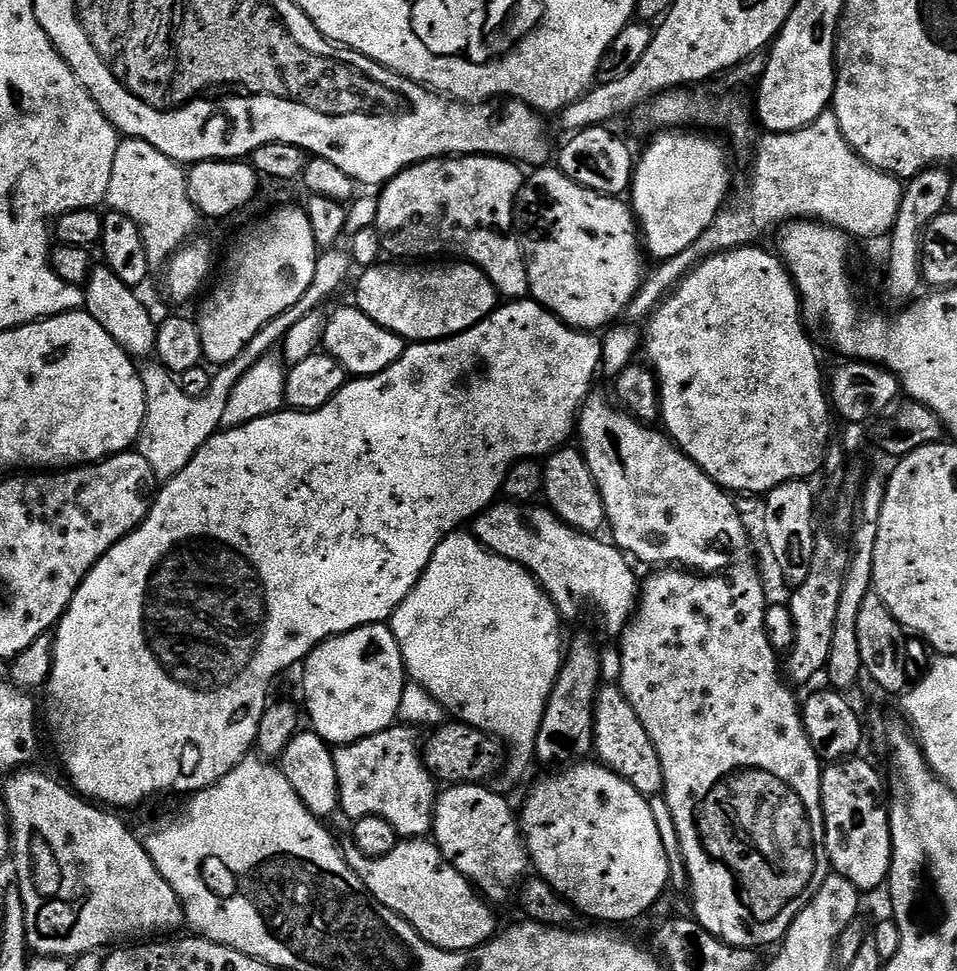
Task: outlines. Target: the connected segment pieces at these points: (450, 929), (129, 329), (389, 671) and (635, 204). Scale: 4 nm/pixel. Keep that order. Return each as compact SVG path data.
M404 838L382 858L370 858L354 846L343 849L348 865L358 874L366 890L378 903L398 914L423 940L444 952L469 952L497 935L493 905L474 885L445 860L428 838Z
M96 266L89 272L83 290L83 311L88 312L90 318L94 318L94 322L98 322L98 326L102 326L102 330L106 330L106 334L110 334L110 338L114 338L114 342L118 342L129 356L151 357L155 353L157 321L152 320L147 306L136 297L137 289L126 286L126 282L122 282L122 278L118 278L118 274L107 266Z
M387 623L367 624L361 628L355 628L349 632L343 632L337 636L332 636L328 640L323 640L313 652L302 662L304 668L304 700L308 703L308 712L306 708L306 716L312 719L310 724L311 731L316 732L330 746L339 746L341 744L353 744L362 738L366 738L370 734L378 734L382 730L392 727L398 720L398 706L402 703L402 690L406 683L406 673L404 671L404 659L398 650L398 642L394 638L391 627Z
M664 130L656 134L635 161L630 207L642 233L643 247L651 259L653 256L653 261L674 258L674 254L682 254L686 246L698 242L698 234L702 234L702 230L706 230L725 207L724 199L732 188L732 168L728 165L727 150L712 136L715 135L701 134L696 130Z

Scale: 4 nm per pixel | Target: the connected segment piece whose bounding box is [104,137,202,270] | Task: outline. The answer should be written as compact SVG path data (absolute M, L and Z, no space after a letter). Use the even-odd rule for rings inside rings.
M127 137L121 141L118 154L114 154L114 170L110 170L110 186L104 199L111 211L126 214L138 225L147 261L154 270L161 269L181 245L195 237L196 227L202 223L190 198L187 171L142 139Z

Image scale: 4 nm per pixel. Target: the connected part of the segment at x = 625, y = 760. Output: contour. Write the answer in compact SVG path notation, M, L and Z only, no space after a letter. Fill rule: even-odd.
M604 686L596 693L592 742L595 759L626 782L630 782L634 790L649 798L663 793L662 758L658 758L658 750L654 750L654 742L650 742L650 734L646 734L646 726L638 722L638 714L634 714L634 706L626 702L618 686L612 688Z

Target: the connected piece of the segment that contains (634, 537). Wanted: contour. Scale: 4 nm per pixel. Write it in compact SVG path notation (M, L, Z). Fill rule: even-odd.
M589 395L580 410L578 440L580 436L579 447L584 461L590 466L590 474L594 474L602 494L606 528L612 531L611 543L633 561L641 560L644 564L679 566L697 574L723 573L728 559L748 544L744 520L732 501L735 499L680 451L663 431L645 424L631 412L621 410L609 397L608 401L606 397L596 395Z

